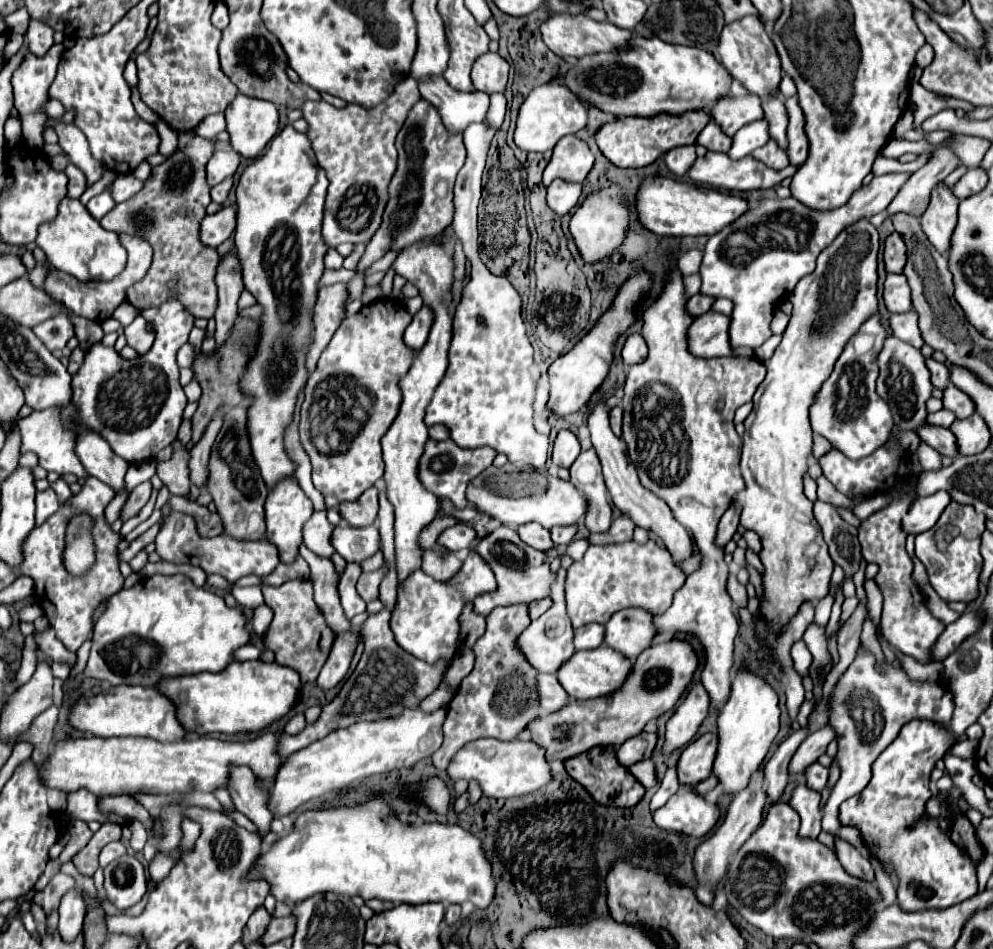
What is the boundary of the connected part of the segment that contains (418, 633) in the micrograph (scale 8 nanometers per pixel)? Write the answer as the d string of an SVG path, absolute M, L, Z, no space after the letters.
M470 550L454 582L434 582L434 578L430 578L428 574L416 570L406 582L402 582L402 586L398 586L398 604L390 620L390 628L396 636L396 642L406 652L426 662L452 658L456 652L458 614L462 612L462 606L466 602L472 602L474 596L494 590L494 586L496 582L490 566L486 566L486 562L482 562L482 558L474 554L474 550Z

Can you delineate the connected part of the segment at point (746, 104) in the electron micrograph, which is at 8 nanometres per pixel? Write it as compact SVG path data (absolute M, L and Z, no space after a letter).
M754 94L722 96L712 108L712 120L728 134L734 136L744 124L764 118L762 100Z

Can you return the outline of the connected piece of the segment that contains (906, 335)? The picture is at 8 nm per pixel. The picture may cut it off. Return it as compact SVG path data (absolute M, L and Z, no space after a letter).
M912 310L912 314L892 314L890 316L892 334L916 348L924 346L924 340L920 340L920 328L918 328L918 314Z

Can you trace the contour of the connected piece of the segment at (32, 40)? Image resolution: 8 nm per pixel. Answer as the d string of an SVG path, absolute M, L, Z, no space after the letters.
M30 20L28 22L28 30L24 34L26 42L28 42L28 50L32 54L46 54L46 50L54 44L52 42L52 34L54 30L50 30L50 26L46 26L44 22L38 22L38 20Z

